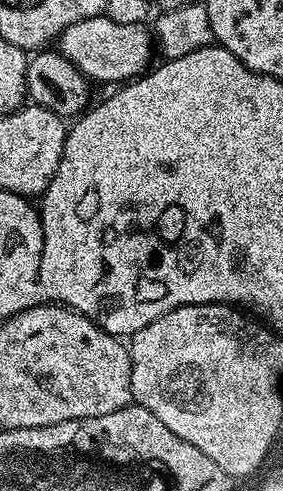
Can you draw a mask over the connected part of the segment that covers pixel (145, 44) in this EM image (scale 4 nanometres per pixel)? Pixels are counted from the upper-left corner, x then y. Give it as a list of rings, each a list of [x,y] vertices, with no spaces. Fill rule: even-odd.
[[[99,16],[88,20],[76,20],[76,24],[68,24],[68,28],[64,28],[64,32],[56,39],[56,50],[68,60],[72,60],[72,64],[76,64],[76,68],[80,68],[82,75],[90,79],[91,83],[125,84],[146,73],[151,65],[150,57],[156,54],[156,42],[151,31],[143,23],[120,24],[111,18]]]

